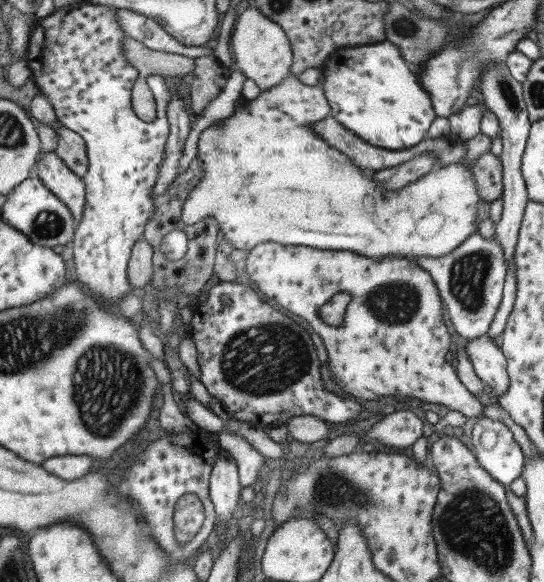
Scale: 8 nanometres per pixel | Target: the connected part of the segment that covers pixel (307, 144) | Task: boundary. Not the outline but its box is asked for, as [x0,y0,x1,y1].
[180,74,491,261]

